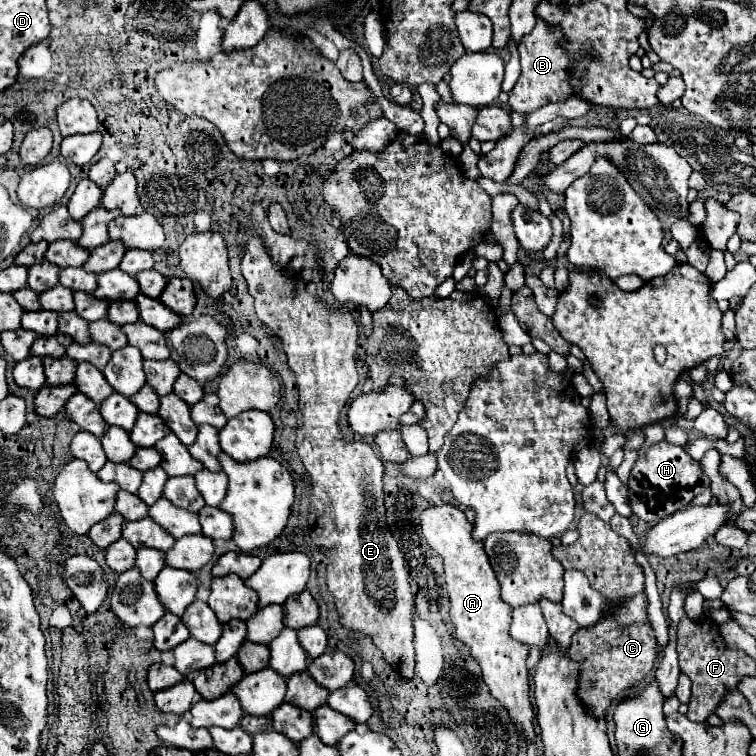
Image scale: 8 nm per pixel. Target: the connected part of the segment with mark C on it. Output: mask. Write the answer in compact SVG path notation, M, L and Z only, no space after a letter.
M603 620L593 628L579 630L573 634L573 642L567 650L567 658L579 662L579 680L577 680L577 698L581 706L589 710L597 720L605 718L609 708L617 704L619 696L643 682L655 664L657 644L651 624L633 624L619 628L613 620Z

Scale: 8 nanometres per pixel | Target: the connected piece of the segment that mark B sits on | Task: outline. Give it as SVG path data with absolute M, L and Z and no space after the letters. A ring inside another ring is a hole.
M537 20L537 26L529 36L525 36L519 44L519 56L521 56L521 76L515 84L515 88L509 94L509 106L511 110L527 116L529 112L549 104L549 102L561 102L571 98L575 92L569 88L567 82L567 70L573 64L571 58L559 48L559 40L563 38L561 30L551 32L545 22Z

